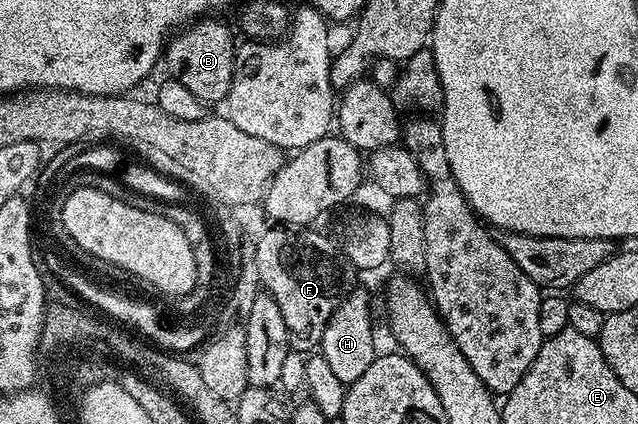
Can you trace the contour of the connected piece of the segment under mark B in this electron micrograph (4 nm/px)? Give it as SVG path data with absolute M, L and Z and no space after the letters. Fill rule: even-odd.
M198 18L182 27L166 43L163 53L164 63L169 63L177 71L174 73L185 81L187 90L191 90L191 94L195 94L207 106L213 106L220 100L221 103L228 101L237 57L238 41L233 40L232 30L217 19L221 18Z

